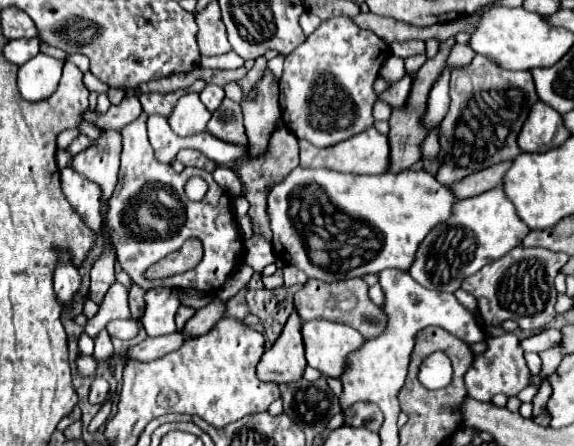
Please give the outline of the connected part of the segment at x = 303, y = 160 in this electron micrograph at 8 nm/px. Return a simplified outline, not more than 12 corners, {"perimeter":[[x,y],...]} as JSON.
{"perimeter":[[375,127],[337,143],[299,141],[299,167],[385,173],[389,143]]}

